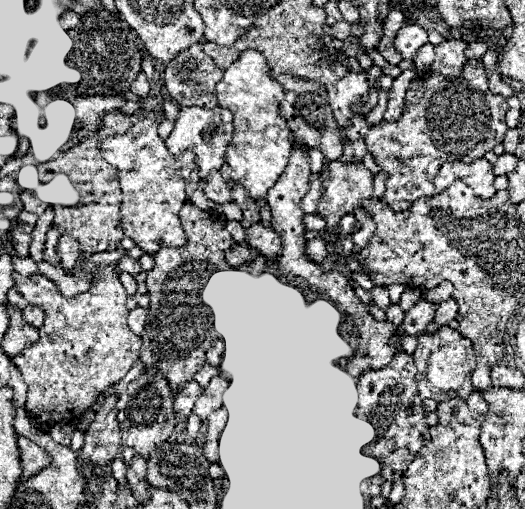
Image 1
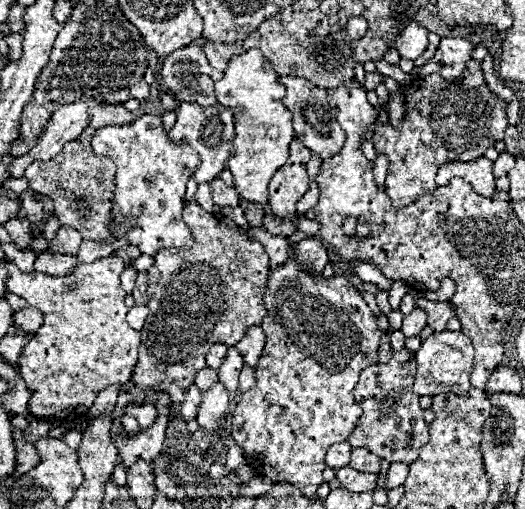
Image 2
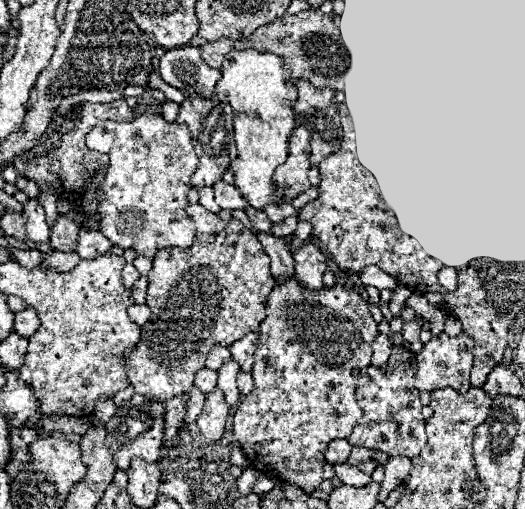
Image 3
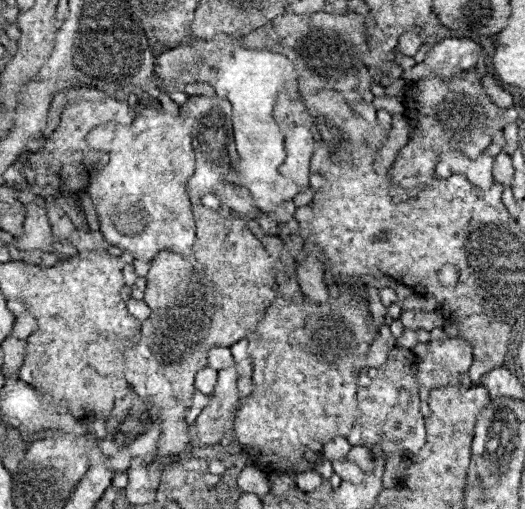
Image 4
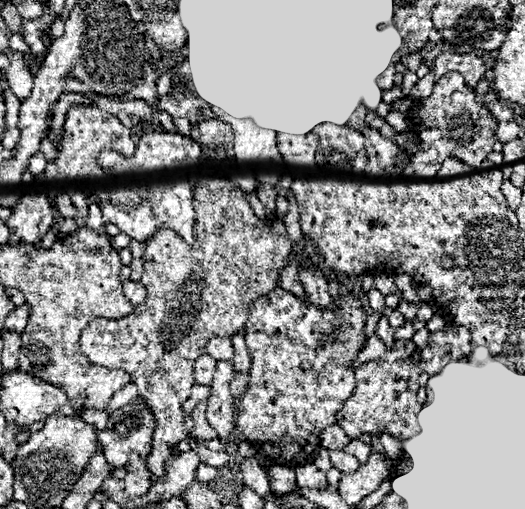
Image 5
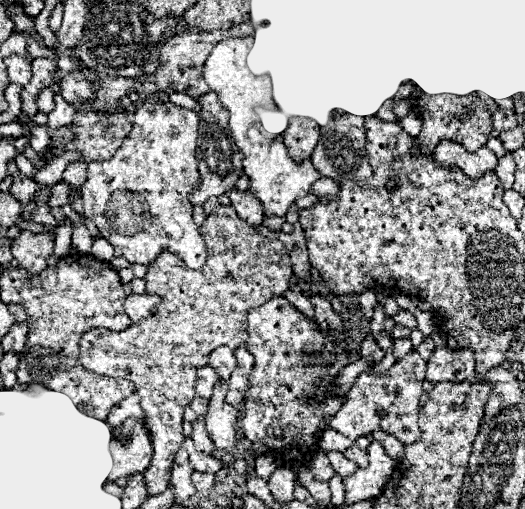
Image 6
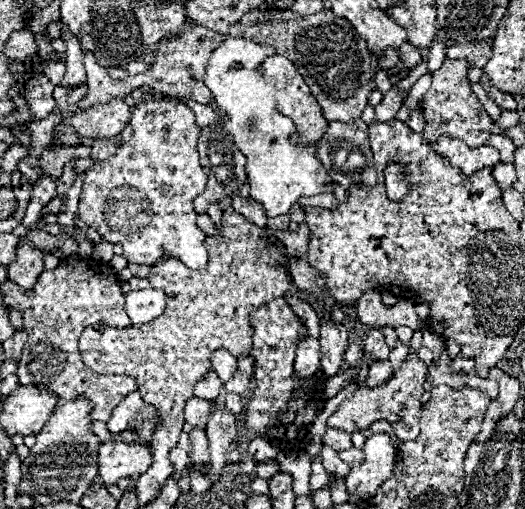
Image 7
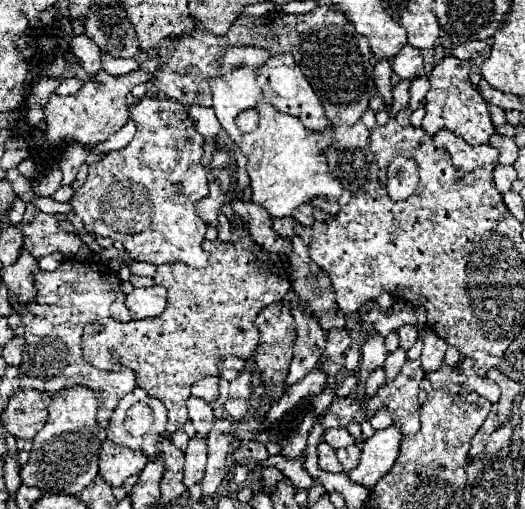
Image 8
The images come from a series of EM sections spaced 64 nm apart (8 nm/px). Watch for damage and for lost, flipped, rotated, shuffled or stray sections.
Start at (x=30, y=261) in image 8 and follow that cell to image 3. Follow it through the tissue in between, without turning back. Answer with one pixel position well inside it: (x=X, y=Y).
(x=38, y=230)

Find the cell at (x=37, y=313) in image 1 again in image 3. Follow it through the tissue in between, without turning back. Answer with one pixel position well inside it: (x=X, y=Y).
(x=27, y=323)

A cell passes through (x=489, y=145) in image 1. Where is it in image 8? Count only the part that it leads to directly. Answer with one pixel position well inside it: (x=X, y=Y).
(x=453, y=103)

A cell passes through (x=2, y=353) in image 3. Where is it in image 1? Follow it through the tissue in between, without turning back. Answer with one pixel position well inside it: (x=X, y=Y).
(x=20, y=337)

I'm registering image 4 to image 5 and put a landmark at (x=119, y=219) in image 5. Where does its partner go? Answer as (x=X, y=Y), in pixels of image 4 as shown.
(x=122, y=243)

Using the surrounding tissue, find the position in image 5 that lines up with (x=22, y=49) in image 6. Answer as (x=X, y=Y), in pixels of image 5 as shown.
(x=23, y=58)

